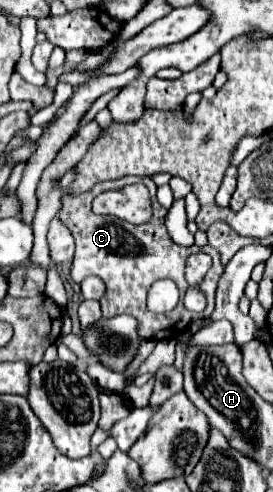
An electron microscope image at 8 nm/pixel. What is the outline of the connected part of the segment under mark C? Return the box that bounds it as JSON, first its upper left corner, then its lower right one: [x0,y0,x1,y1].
[60,176,224,340]

